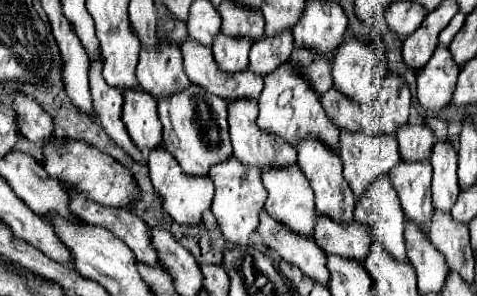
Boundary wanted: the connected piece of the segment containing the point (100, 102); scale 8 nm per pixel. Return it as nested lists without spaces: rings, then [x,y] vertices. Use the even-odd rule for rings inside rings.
[[[95,59],[91,65],[93,67],[89,69],[89,85],[91,85],[93,109],[97,113],[97,119],[101,121],[105,133],[113,141],[117,141],[119,147],[123,147],[127,155],[131,155],[133,159],[137,159],[139,163],[143,163],[143,157],[141,157],[139,149],[129,139],[129,135],[125,131],[125,125],[121,121],[123,91],[119,91],[119,87],[111,87],[111,85],[105,83],[105,79],[101,75],[101,67],[103,67],[103,61],[101,59]]]

